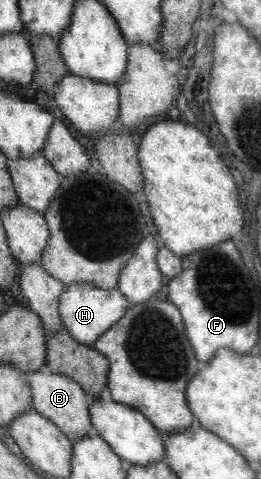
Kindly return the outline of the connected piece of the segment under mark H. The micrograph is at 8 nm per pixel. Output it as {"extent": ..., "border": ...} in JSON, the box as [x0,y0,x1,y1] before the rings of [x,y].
{"extent":[60,283,129,347],"border":[[[71,283],[64,287],[64,294],[60,296],[60,320],[73,340],[81,345],[92,347],[105,331],[124,318],[129,305],[124,293],[116,288],[105,290],[89,283]]]}

